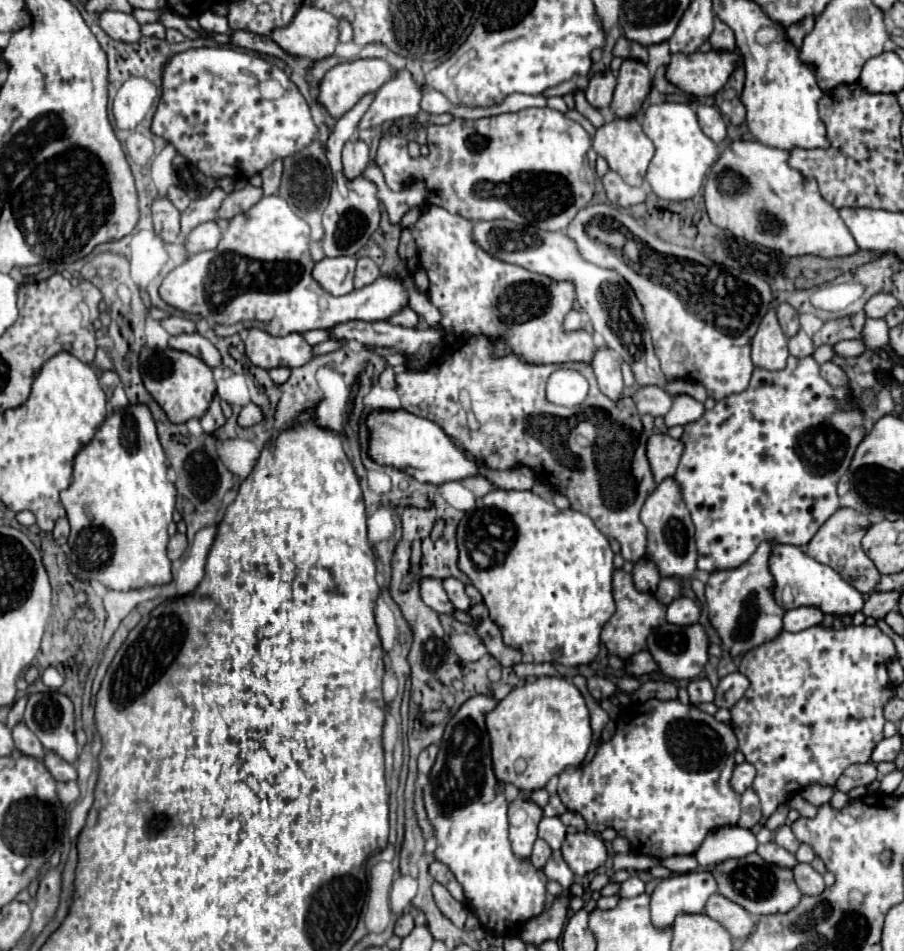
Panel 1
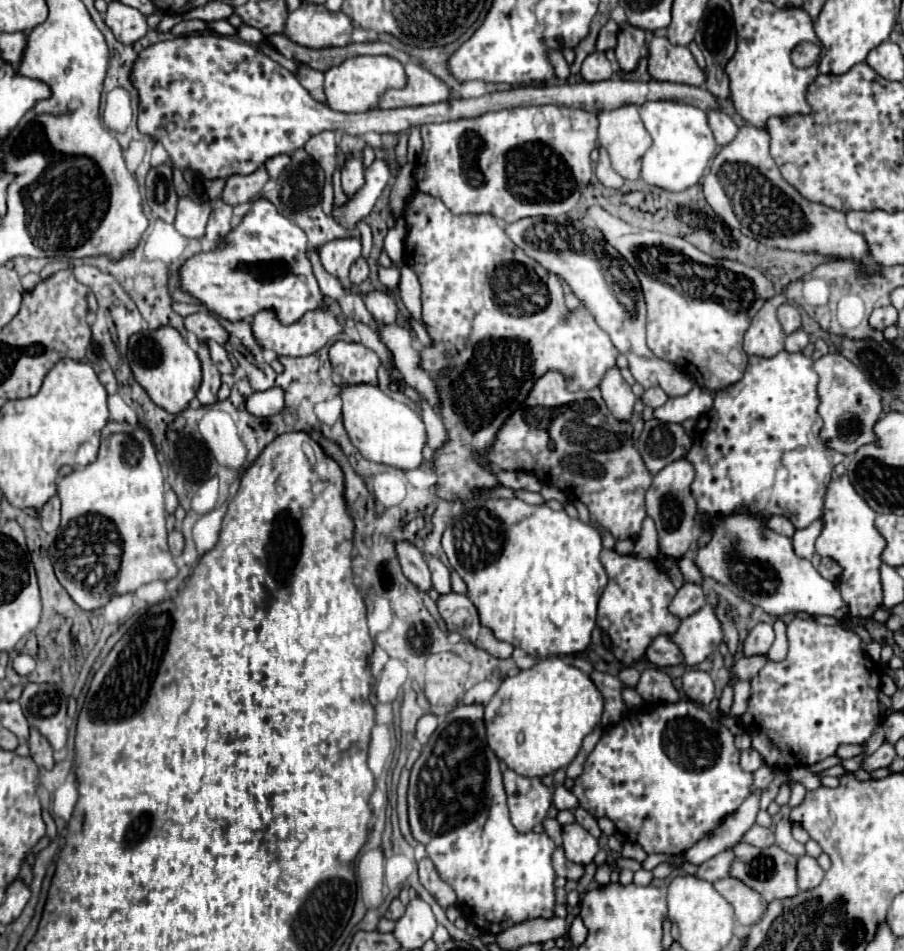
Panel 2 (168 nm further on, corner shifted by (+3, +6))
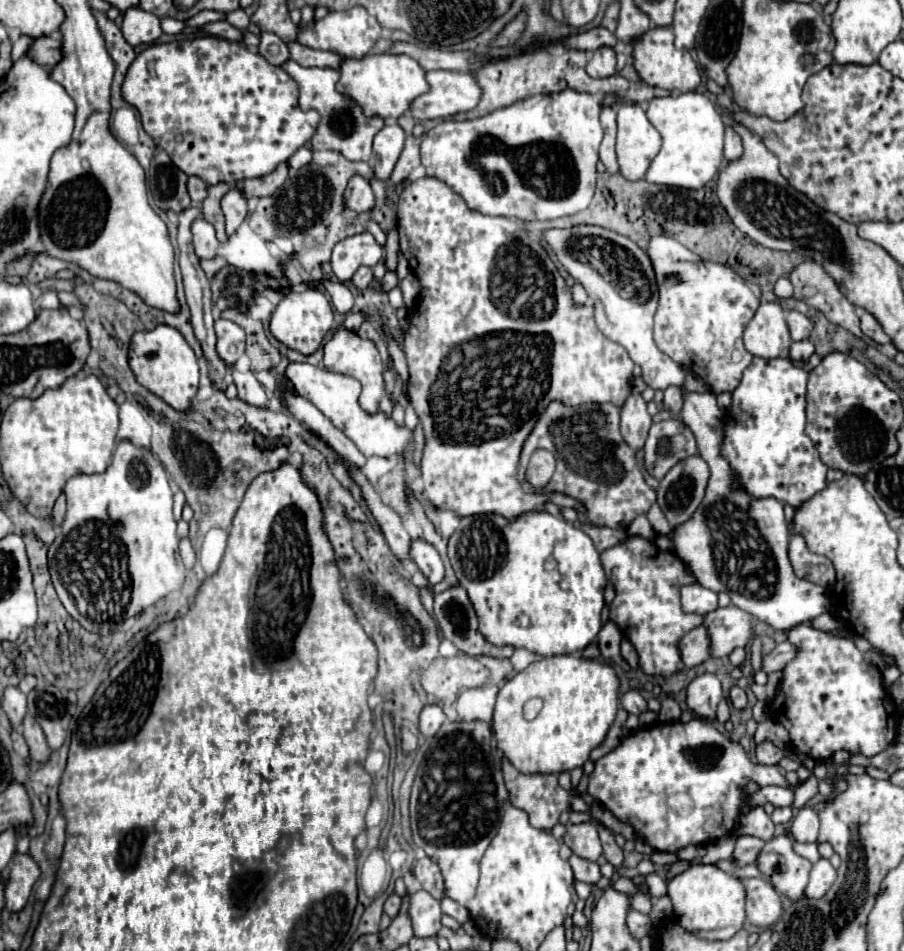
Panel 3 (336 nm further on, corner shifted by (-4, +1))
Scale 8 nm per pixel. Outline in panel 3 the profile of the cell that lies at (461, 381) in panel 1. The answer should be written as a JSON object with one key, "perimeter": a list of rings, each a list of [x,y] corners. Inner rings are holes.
{"perimeter":[[[552,402],[524,442],[518,468],[520,482],[524,482],[528,460],[538,448],[546,448],[556,454],[556,472],[546,484],[546,494],[562,492],[580,500],[588,508],[592,524],[608,528],[628,526],[636,516],[646,514],[656,500],[656,492],[644,482],[640,468],[636,468],[636,452],[620,434],[620,410],[612,404],[584,404],[570,408],[560,402]]]}

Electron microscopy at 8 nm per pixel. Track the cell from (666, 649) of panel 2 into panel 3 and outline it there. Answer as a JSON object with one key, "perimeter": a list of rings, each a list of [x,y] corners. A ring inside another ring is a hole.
{"perimeter":[[[698,626],[690,630],[682,640],[680,640],[680,652],[682,652],[682,662],[686,668],[698,666],[704,660],[710,658],[710,638],[706,626]]]}

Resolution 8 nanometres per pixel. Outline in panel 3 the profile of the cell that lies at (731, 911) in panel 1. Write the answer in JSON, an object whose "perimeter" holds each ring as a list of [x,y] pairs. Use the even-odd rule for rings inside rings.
{"perimeter":[[[744,878],[746,888],[746,918],[752,926],[770,928],[782,914],[782,900],[768,878]]]}

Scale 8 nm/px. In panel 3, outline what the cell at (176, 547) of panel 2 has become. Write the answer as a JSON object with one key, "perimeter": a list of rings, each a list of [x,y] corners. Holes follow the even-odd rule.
{"perimeter":[[[182,538],[182,540],[180,540],[180,558],[182,558],[182,562],[184,562],[184,566],[186,566],[188,570],[190,570],[190,568],[194,566],[194,562],[196,562],[196,554],[194,554],[188,538]]]}

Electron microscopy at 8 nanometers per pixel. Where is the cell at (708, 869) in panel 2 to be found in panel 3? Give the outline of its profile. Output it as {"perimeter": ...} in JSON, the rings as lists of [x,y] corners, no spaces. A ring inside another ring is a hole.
{"perimeter":[[[738,836],[736,840],[736,852],[734,852],[734,862],[738,866],[746,866],[746,864],[754,864],[760,850],[764,848],[764,840],[762,838],[748,838],[748,836]]]}

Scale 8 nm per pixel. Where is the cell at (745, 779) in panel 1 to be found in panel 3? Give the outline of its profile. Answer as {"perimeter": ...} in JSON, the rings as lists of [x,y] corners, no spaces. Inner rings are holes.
{"perimeter":[[[764,740],[756,746],[756,758],[760,764],[778,764],[780,758],[784,758],[784,752],[776,748],[770,740]]]}

